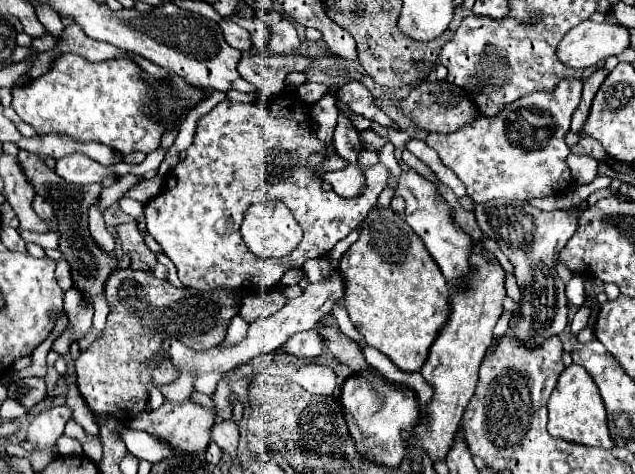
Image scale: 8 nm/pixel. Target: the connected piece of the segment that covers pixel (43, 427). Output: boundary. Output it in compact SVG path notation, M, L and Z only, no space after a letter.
M58 406L52 410L40 412L32 418L26 434L26 442L34 444L34 450L50 450L56 446L56 440L64 432L64 424L70 420L68 406Z

